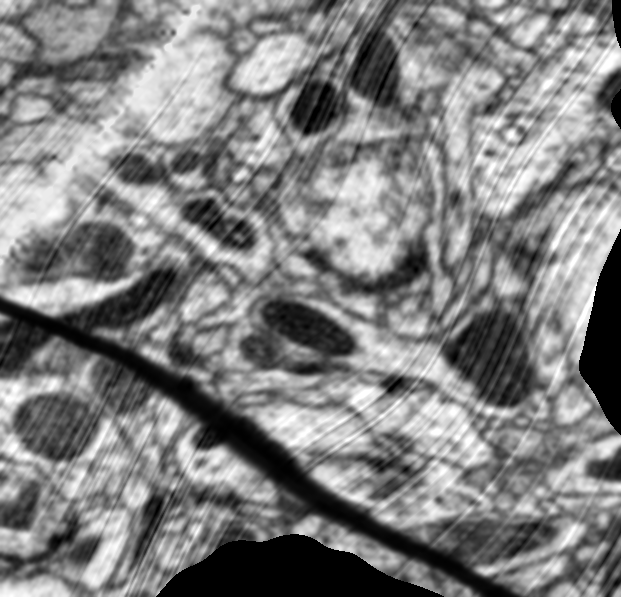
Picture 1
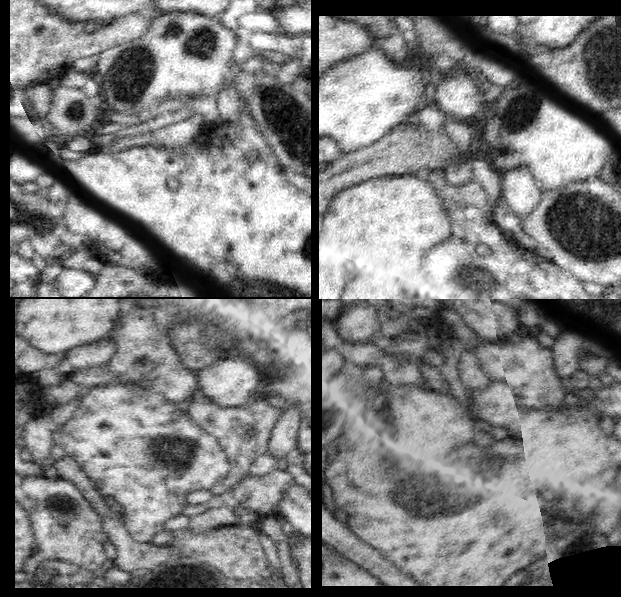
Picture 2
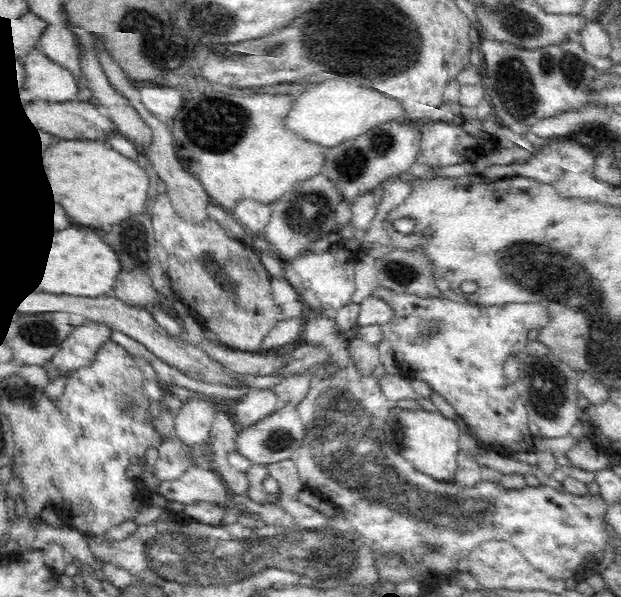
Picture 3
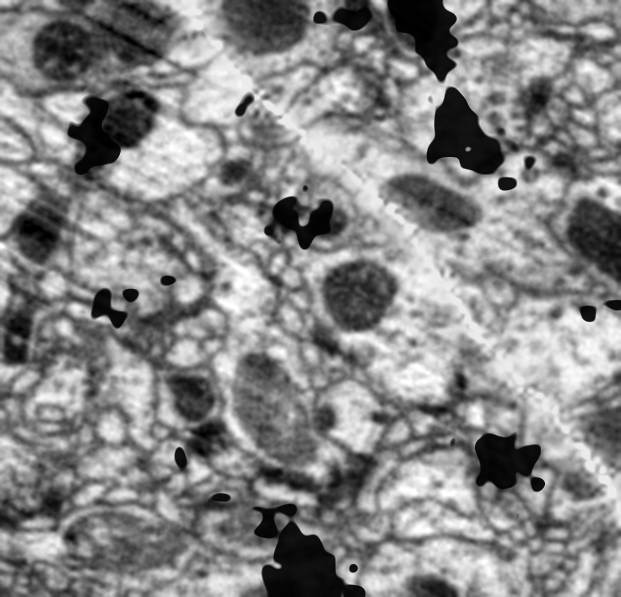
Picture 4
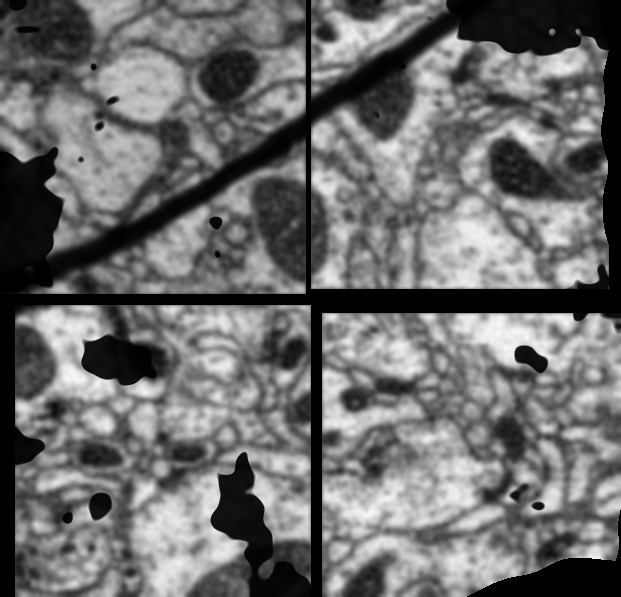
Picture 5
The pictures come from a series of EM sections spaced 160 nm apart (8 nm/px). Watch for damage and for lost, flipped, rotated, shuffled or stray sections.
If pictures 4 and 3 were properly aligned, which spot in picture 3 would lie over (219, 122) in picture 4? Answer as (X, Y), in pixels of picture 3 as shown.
(308, 143)

